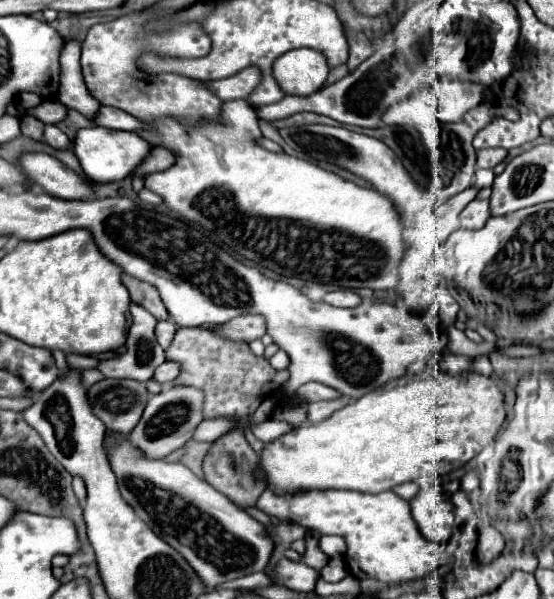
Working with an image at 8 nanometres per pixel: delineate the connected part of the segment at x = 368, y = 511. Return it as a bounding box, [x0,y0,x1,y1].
[257,489,465,583]

